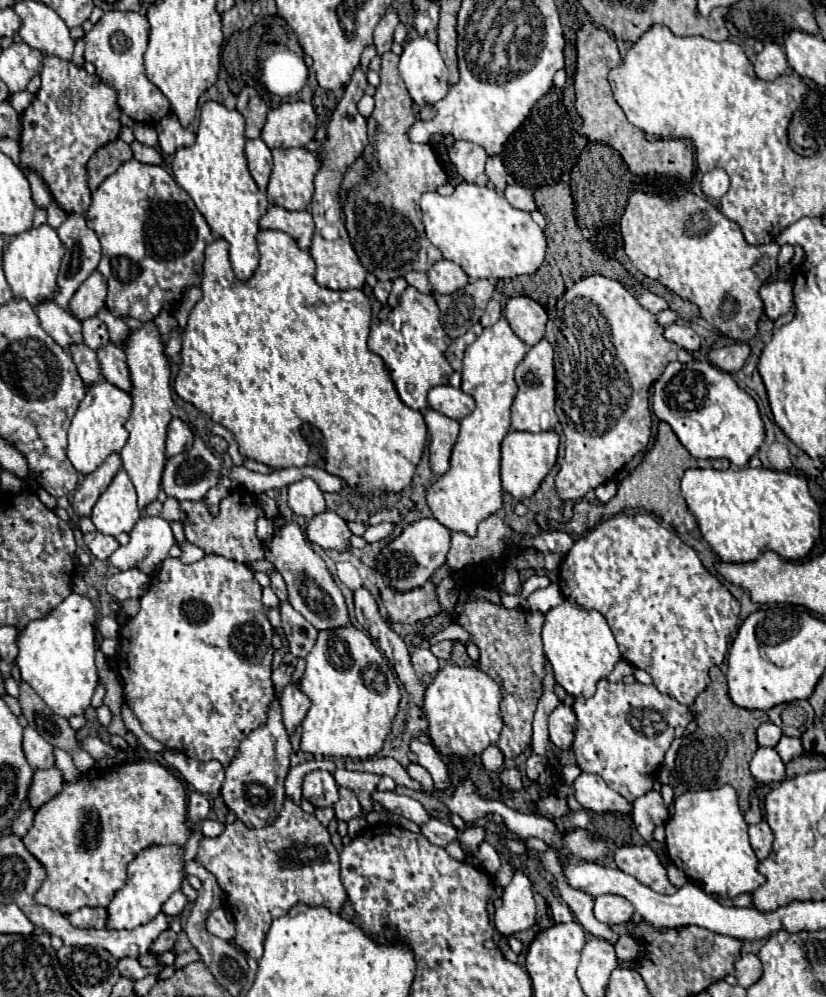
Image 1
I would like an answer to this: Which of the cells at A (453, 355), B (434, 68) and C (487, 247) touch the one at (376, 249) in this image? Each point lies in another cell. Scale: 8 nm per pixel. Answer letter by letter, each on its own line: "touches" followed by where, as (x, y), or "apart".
A: apart
B: touches (405, 83)
C: touches (422, 218)

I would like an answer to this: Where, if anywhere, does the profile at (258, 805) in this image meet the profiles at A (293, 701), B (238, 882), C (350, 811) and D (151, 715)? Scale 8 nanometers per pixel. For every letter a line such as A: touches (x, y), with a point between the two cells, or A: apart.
A: touches (282, 718)
B: touches (267, 825)
C: apart
D: touches (250, 733)

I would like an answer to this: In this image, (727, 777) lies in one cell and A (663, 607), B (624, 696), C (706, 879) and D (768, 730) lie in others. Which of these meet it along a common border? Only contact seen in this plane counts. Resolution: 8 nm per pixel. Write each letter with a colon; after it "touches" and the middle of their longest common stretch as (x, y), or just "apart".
A: touches (706, 686)
B: touches (690, 713)
C: touches (722, 786)
D: touches (756, 732)

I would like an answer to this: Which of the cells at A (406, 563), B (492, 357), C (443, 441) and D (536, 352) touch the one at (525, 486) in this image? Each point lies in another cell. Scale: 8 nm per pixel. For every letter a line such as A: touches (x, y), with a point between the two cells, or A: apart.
A: apart
B: touches (500, 460)
C: apart
D: touches (531, 431)

